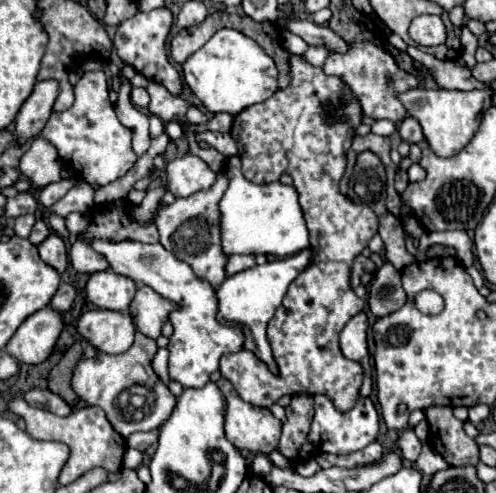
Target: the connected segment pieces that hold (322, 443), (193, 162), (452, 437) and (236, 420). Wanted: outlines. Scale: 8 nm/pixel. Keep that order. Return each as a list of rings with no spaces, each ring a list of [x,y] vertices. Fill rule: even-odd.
[[[315,394],[313,400],[315,400],[315,418],[311,422],[307,440],[311,444],[315,444],[315,448],[319,452],[329,452],[329,454],[341,456],[341,454],[351,454],[351,452],[363,450],[365,446],[375,442],[375,438],[379,434],[379,414],[377,414],[371,398],[359,396],[357,404],[347,412],[337,410],[333,400],[327,394]]]
[[[179,156],[167,164],[167,190],[175,198],[187,198],[211,188],[217,174],[197,156]]]
[[[431,406],[425,410],[429,422],[429,442],[449,466],[475,466],[479,446],[463,432],[463,422],[453,416],[451,406]]]
[[[219,378],[217,382],[219,390],[223,392],[225,400],[227,400],[227,410],[225,410],[225,436],[227,440],[237,448],[237,450],[251,450],[251,452],[261,452],[261,454],[269,454],[271,450],[277,448],[279,444],[279,436],[281,436],[281,420],[277,420],[267,408],[259,408],[253,406],[249,402],[245,402],[243,398],[239,398],[239,394],[235,392],[235,388],[231,386],[229,380]]]

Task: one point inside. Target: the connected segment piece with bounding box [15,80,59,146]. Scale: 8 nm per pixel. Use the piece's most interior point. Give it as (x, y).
(34, 114)

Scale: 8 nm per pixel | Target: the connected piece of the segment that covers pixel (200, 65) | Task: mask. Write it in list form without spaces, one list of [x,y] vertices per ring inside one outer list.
[[[223,28],[185,60],[183,80],[201,100],[207,112],[227,112],[237,116],[243,108],[267,100],[277,90],[277,68],[263,48],[257,46],[257,42],[237,30]]]

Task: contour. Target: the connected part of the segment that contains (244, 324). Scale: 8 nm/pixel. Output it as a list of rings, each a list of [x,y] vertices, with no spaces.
[[[301,250],[293,256],[283,258],[283,260],[281,258],[269,260],[263,266],[255,266],[255,268],[249,268],[235,276],[225,278],[225,282],[215,290],[217,300],[219,300],[217,320],[223,324],[241,326],[245,330],[245,334],[249,334],[247,338],[251,338],[251,340],[245,340],[243,348],[249,352],[255,352],[255,356],[259,356],[259,360],[263,360],[273,374],[279,374],[279,372],[273,362],[273,356],[271,356],[265,328],[267,328],[267,322],[273,318],[275,310],[281,306],[281,300],[283,300],[289,284],[299,276],[299,272],[303,272],[309,266],[309,260],[311,260],[311,250]]]

